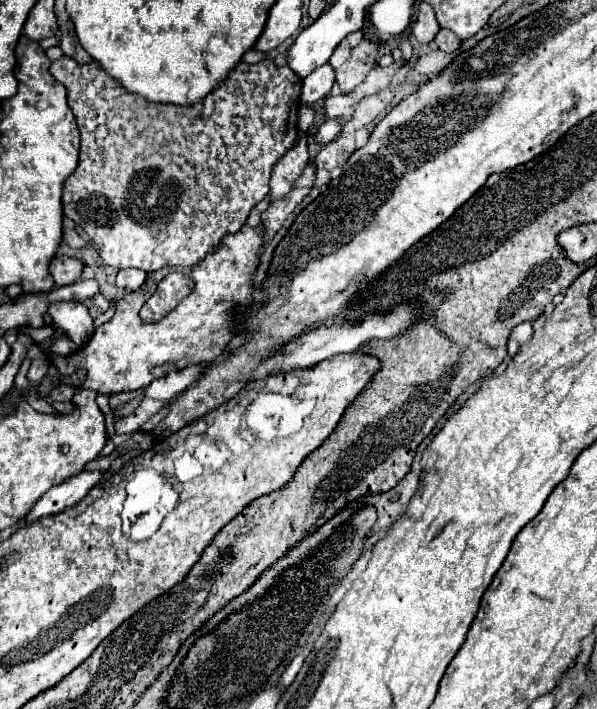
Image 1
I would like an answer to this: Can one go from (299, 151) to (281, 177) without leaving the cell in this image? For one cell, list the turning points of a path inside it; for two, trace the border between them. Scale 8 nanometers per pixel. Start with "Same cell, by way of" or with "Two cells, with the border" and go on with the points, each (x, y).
Same cell, by way of (302, 157), (279, 175)

